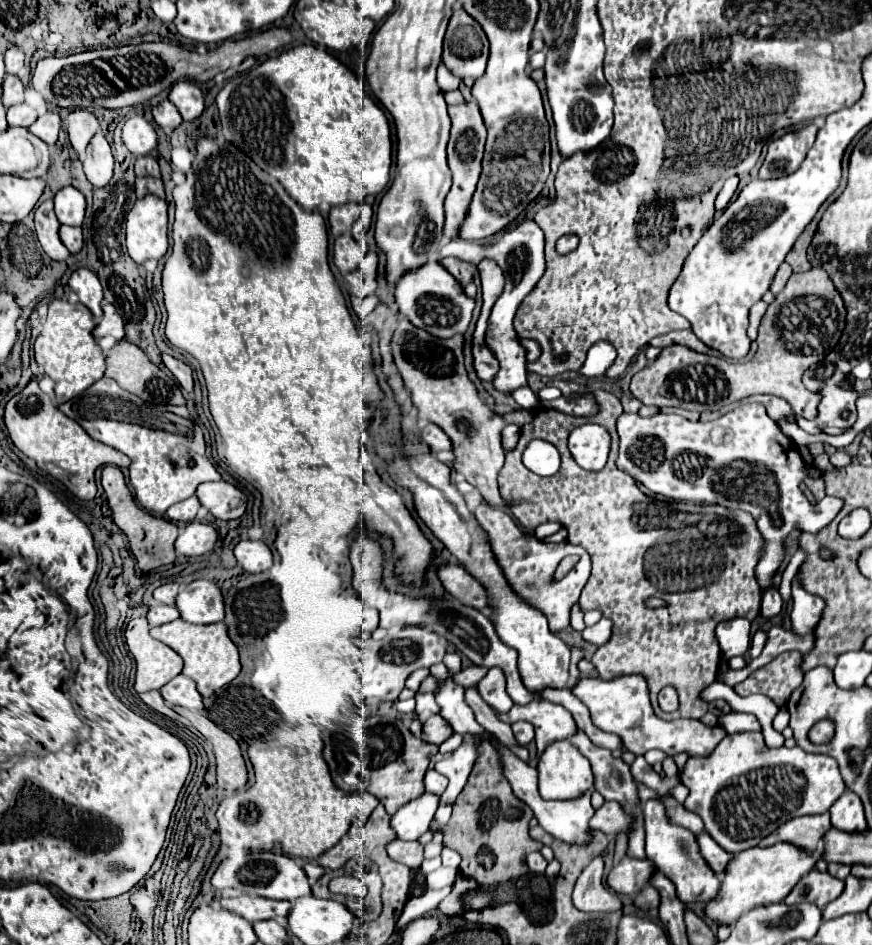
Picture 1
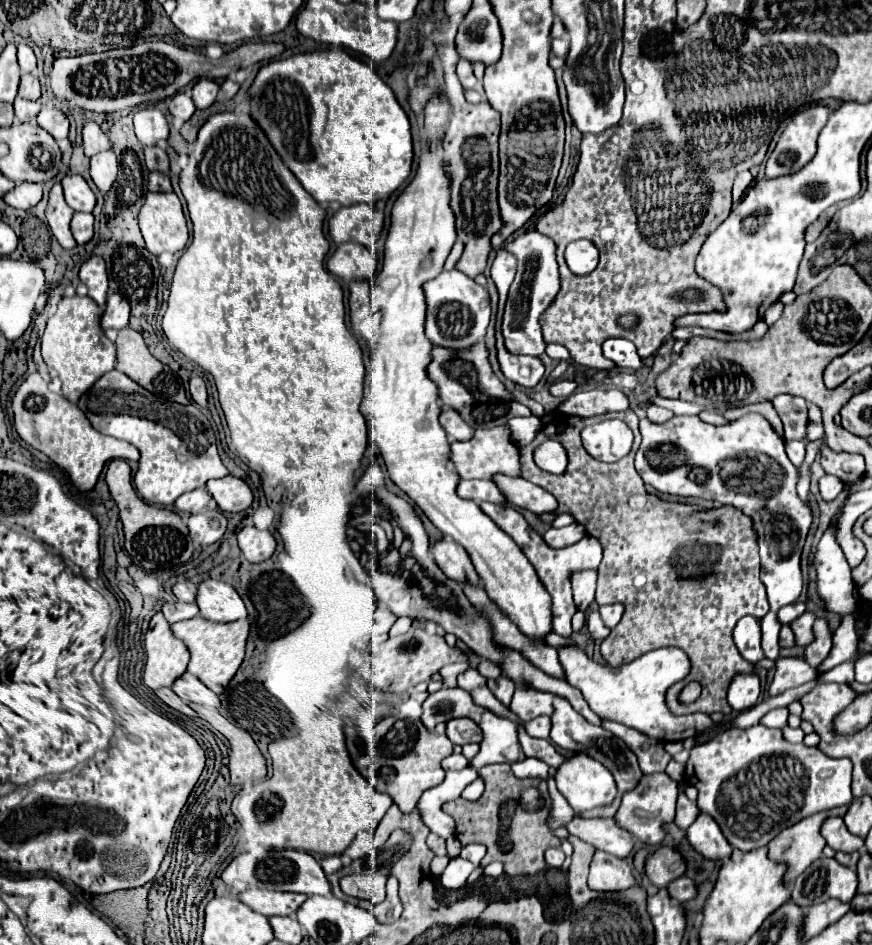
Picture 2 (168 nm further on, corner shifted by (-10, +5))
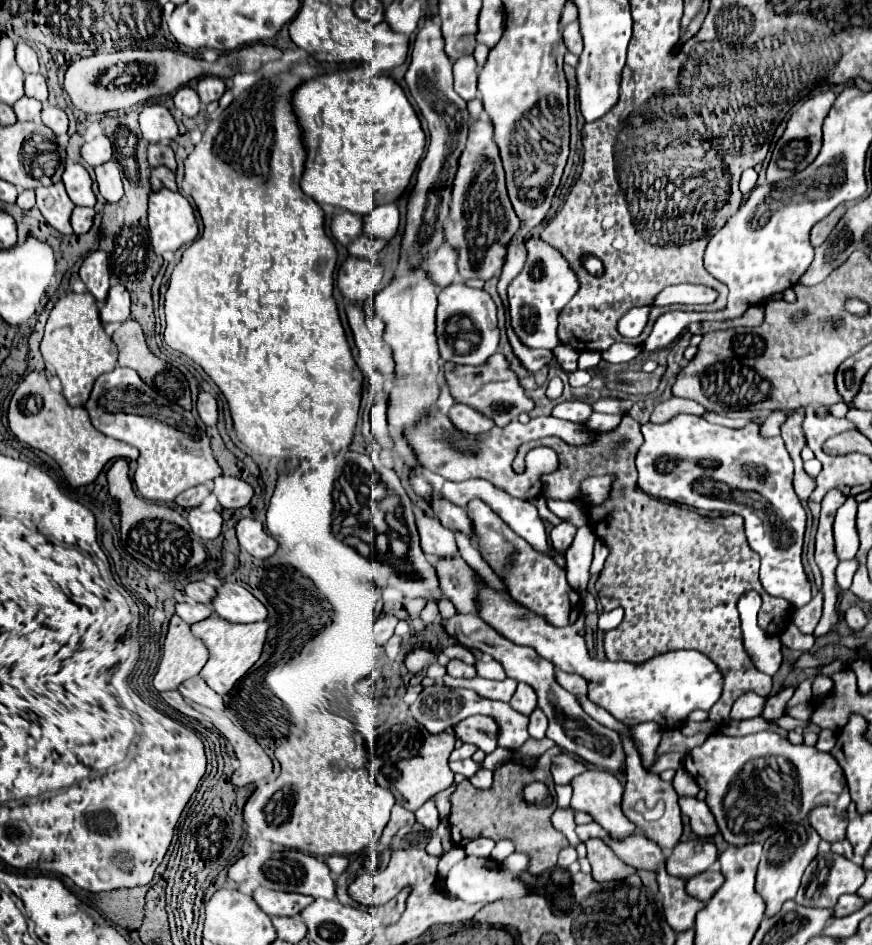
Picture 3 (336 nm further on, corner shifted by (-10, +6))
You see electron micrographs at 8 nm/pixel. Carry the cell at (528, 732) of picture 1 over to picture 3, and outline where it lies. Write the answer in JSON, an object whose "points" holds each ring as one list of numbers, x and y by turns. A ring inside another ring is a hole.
{"points":[[540,709,532,711,532,715,530,715,530,725,528,725,530,737,542,739,542,737,546,735,546,729,548,729,548,719,546,719,546,715,544,715]]}

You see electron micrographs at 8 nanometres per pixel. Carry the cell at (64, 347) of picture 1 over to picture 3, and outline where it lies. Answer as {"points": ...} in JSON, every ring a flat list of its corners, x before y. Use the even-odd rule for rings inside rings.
{"points":[[68,293,60,297,48,317,44,339,40,343,44,361,56,371,62,381,62,393,72,407,80,407,88,401,94,381,116,367,118,349,106,335,98,317,96,299,92,293]]}

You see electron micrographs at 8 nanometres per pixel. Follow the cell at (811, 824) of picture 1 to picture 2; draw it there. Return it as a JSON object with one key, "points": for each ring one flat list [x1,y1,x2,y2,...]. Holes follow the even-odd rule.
{"points":[[841,806,828,810,828,812,818,812,812,814,800,822,796,822,792,828,784,828,774,840,768,844,768,856,776,862,784,862,788,866,786,872,786,884,790,884,800,872,804,872,814,860,822,856,822,850,826,846,820,826,826,818,830,816,843,817,847,812,848,806]]}

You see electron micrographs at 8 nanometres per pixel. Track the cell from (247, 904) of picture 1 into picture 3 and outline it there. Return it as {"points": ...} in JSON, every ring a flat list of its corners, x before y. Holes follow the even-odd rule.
{"points":[[258,887,254,891,254,901,260,905,260,909,274,917,294,917,298,915,304,907,308,907,314,899,306,897,306,895,296,895,296,893,278,893,272,889,264,889]]}

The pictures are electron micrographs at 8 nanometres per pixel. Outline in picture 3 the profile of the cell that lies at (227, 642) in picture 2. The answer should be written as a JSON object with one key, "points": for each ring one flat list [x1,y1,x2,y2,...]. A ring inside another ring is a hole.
{"points":[[212,615,212,617,192,625,192,633,198,639,202,639,210,651,210,659,200,675,216,693,220,693,220,695,230,693,234,689,234,685,254,667,254,663,262,655,268,627,270,625,266,621,250,623,250,625,234,625,226,619,220,619,218,615]]}

